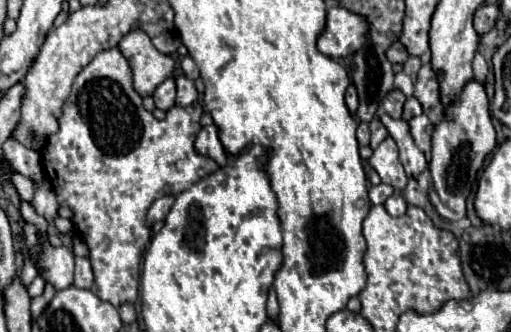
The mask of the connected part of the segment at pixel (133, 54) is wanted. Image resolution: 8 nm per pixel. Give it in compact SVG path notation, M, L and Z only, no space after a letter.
M144 31L128 33L118 49L130 63L132 83L140 97L152 95L164 79L172 77L174 61L168 55L162 55Z

